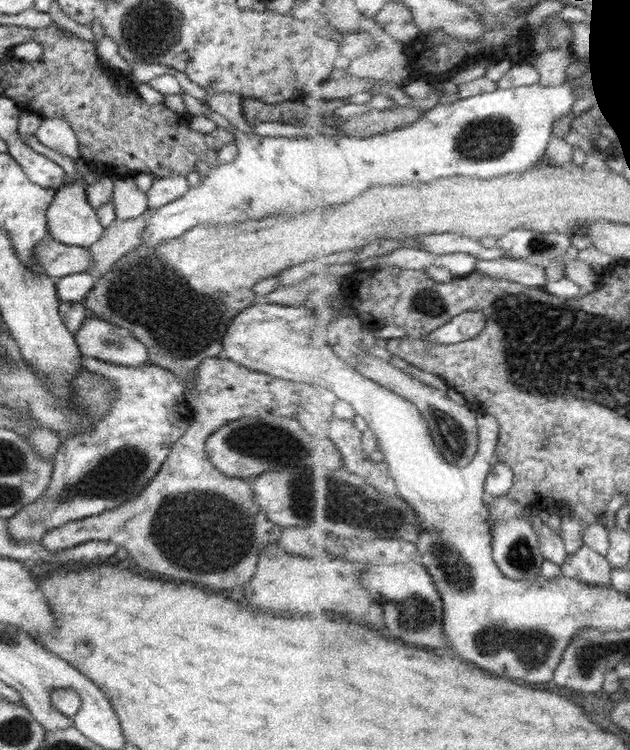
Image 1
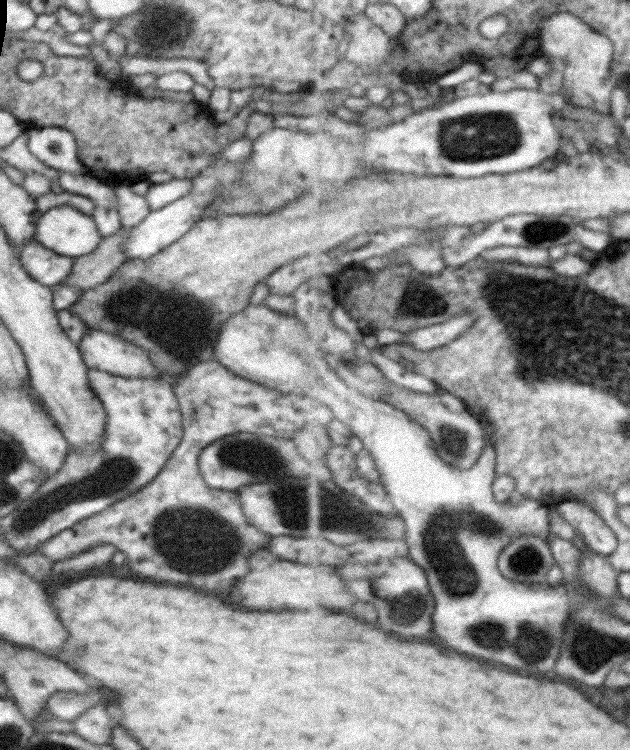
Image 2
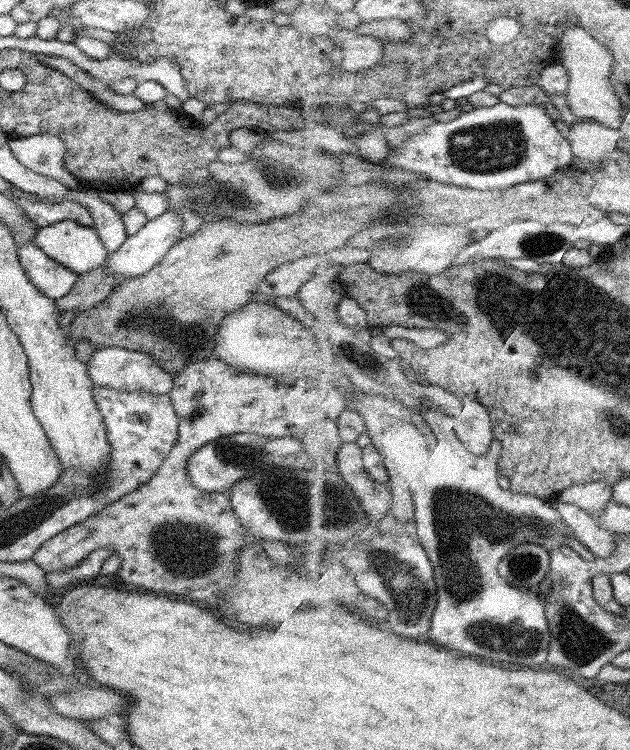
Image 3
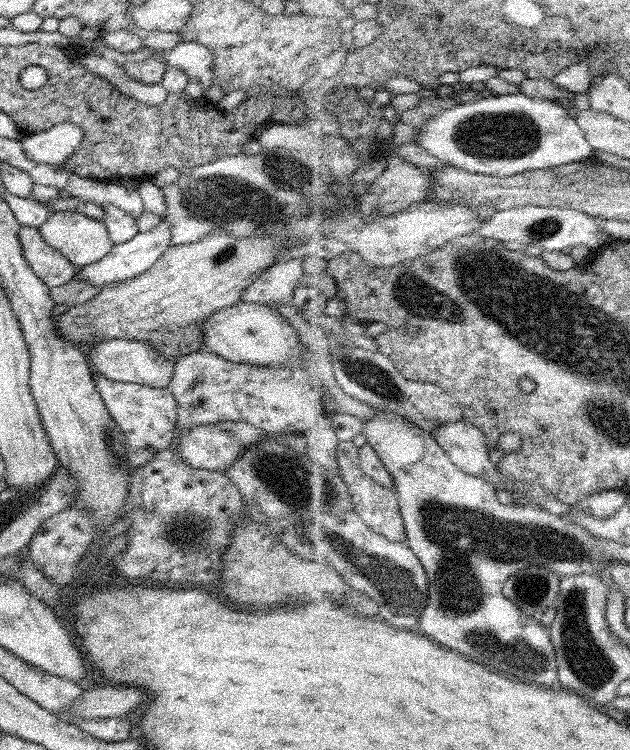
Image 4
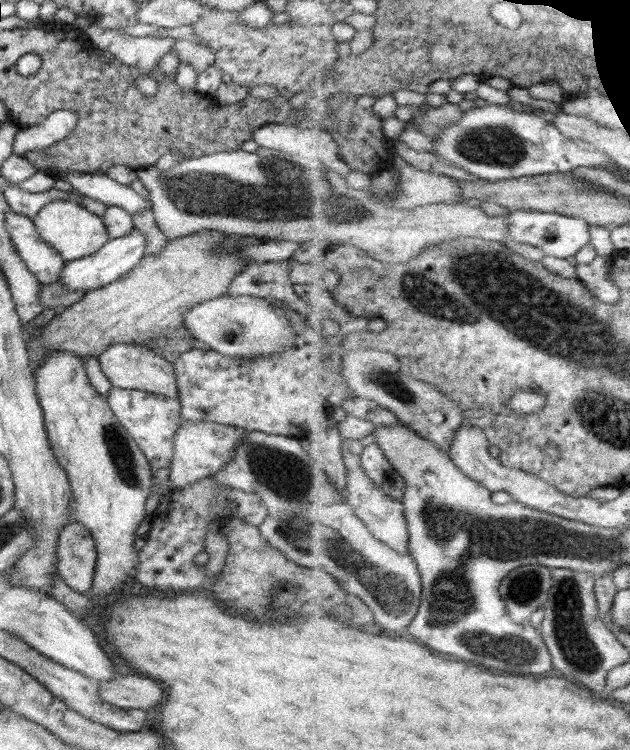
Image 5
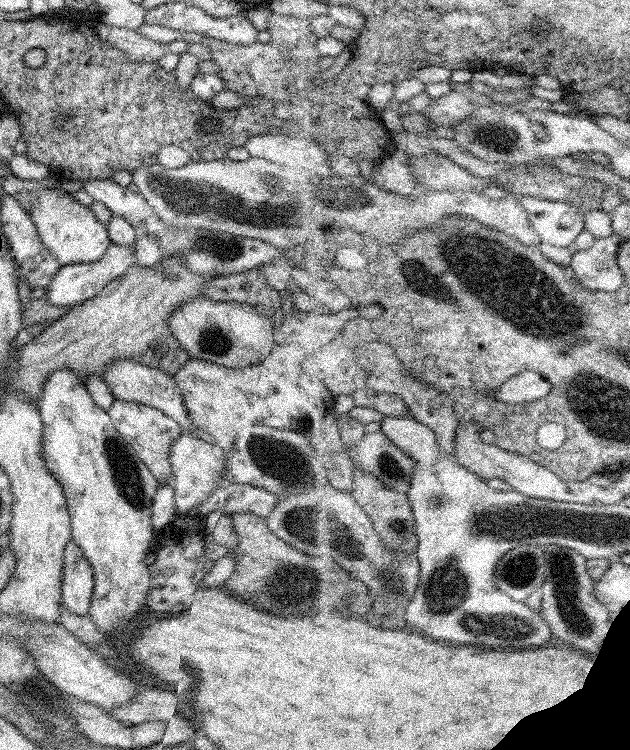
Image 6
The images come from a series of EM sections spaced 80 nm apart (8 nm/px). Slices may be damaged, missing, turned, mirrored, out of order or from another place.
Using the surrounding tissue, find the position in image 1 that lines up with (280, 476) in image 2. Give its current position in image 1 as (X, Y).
(287, 457)

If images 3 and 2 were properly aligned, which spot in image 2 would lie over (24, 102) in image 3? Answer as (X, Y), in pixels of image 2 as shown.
(43, 94)

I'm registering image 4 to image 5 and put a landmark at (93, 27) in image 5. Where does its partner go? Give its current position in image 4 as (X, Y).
(99, 38)

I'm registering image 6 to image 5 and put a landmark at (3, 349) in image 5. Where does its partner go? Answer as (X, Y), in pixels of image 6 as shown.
(4, 357)

